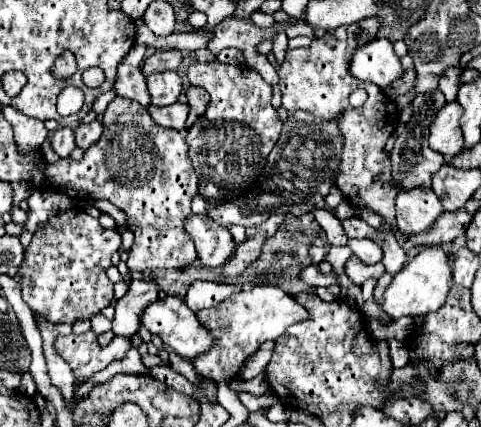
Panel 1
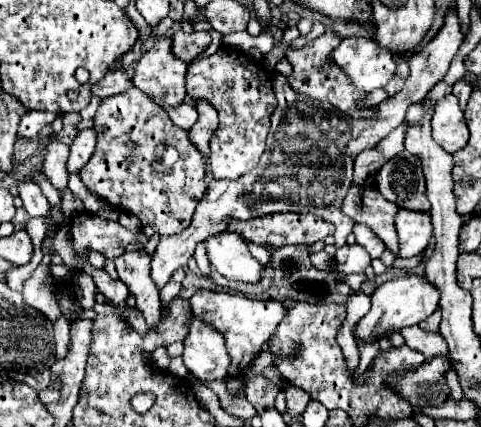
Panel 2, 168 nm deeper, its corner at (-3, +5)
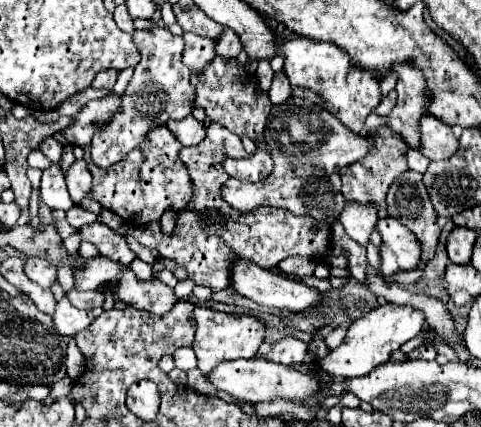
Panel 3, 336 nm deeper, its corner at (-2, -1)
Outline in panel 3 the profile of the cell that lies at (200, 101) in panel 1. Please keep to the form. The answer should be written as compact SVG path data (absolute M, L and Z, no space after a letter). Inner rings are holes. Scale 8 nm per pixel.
M212 122L202 144L180 150L180 160L188 168L194 196L186 210L178 210L176 228L172 230L170 238L162 232L158 222L130 228L128 234L134 236L142 246L158 250L162 258L184 266L196 284L212 290L226 290L230 286L230 266L236 260L254 262L266 270L278 266L278 262L288 256L308 256L316 262L322 262L330 252L330 228L326 222L314 220L308 214L296 216L290 210L270 206L256 208L252 212L238 212L226 200L222 200L220 188L230 178L224 170L226 158L248 158L248 154L244 152L244 146L236 134Z

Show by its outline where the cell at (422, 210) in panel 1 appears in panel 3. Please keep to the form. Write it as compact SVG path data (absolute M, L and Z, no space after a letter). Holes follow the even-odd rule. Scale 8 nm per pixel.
M380 218L376 224L382 246L380 246L380 274L390 280L398 270L414 270L420 262L420 250L414 234L406 230L396 218Z

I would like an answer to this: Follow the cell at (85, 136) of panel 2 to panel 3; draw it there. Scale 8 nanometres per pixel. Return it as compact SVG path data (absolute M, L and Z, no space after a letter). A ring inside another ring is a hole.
M76 160L68 172L66 172L66 184L68 184L68 190L70 190L70 196L76 204L80 204L88 192L92 190L92 174L86 166L84 160Z

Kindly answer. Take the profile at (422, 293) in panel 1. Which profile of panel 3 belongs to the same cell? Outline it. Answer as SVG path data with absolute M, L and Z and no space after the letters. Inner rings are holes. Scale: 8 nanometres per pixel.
M396 304L378 306L376 310L368 312L364 318L354 320L348 326L344 342L338 348L330 350L330 354L326 354L324 358L316 360L310 366L310 370L316 372L316 368L320 368L322 372L326 372L330 376L336 376L336 378L364 376L364 374L372 372L376 366L388 362L392 352L396 352L404 342L418 336L420 330L424 328L424 324L426 324L424 314L420 310L410 308L410 306L396 306Z

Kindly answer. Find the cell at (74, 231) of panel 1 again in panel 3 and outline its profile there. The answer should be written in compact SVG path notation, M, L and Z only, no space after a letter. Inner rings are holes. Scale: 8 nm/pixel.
M92 222L82 226L80 234L82 234L82 240L92 242L102 256L108 256L118 264L130 264L136 258L136 254L126 244L126 238L116 234L102 222Z

